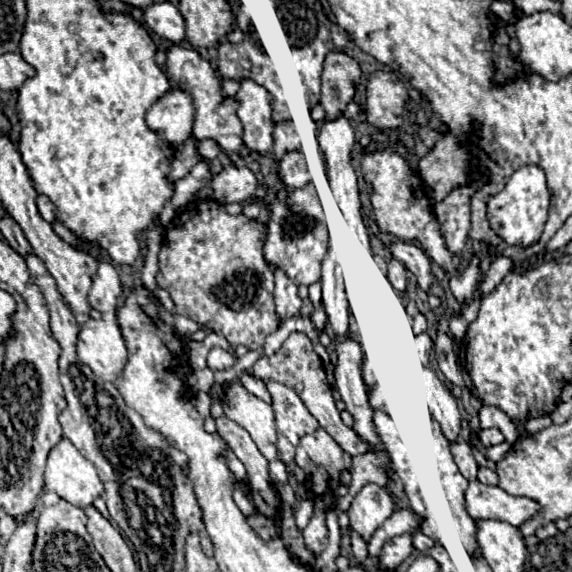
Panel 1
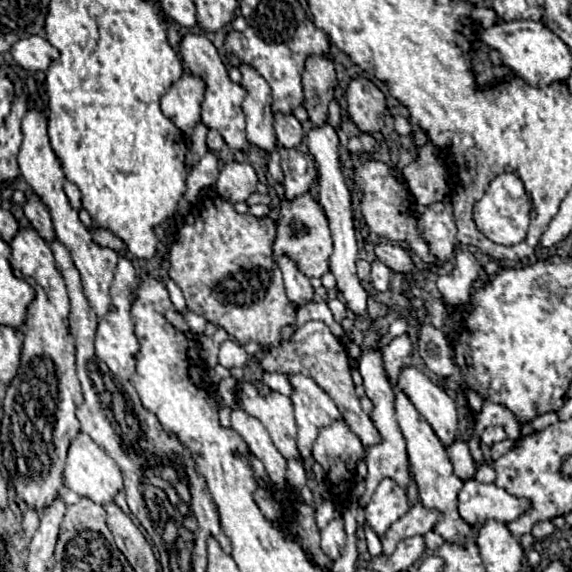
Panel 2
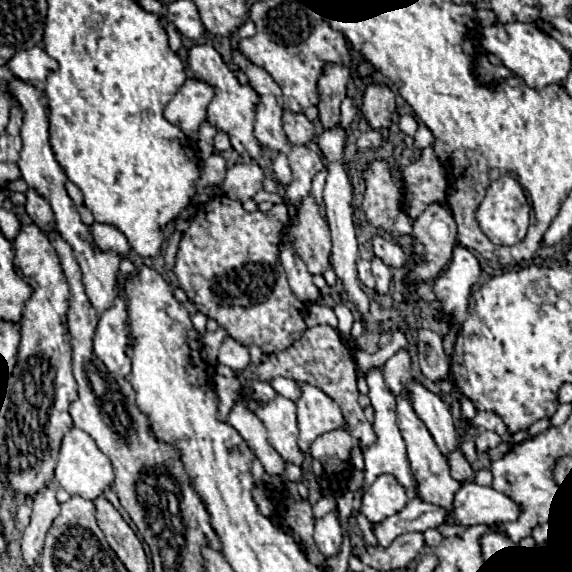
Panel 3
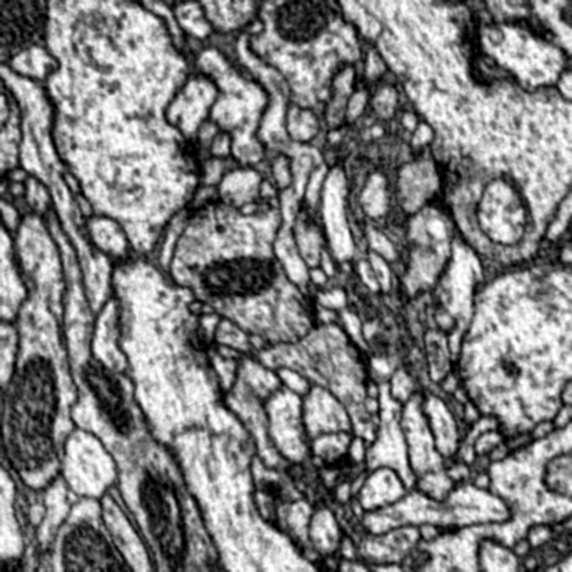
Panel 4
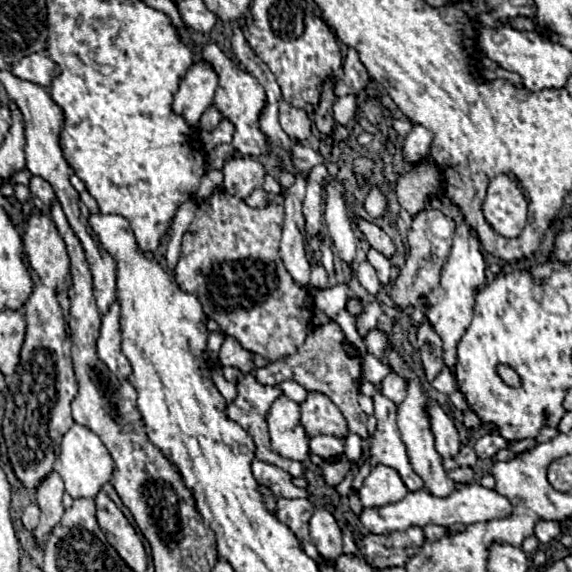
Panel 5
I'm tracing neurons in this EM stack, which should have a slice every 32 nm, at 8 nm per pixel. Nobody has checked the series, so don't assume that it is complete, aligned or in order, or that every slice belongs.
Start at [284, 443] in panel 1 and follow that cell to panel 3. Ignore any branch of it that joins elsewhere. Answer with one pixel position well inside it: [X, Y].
[317, 414]

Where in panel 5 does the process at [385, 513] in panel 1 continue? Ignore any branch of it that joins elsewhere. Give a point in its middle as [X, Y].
[384, 487]

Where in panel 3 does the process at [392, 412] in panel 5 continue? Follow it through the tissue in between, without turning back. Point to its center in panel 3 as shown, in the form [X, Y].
[389, 456]

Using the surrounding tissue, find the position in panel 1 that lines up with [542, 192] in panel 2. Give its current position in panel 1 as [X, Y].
[563, 187]

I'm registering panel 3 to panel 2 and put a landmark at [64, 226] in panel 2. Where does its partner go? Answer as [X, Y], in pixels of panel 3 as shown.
[67, 226]

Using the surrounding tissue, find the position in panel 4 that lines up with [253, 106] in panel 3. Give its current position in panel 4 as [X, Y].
[257, 107]

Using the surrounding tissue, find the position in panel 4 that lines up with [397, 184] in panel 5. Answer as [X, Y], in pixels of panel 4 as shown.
[397, 180]

